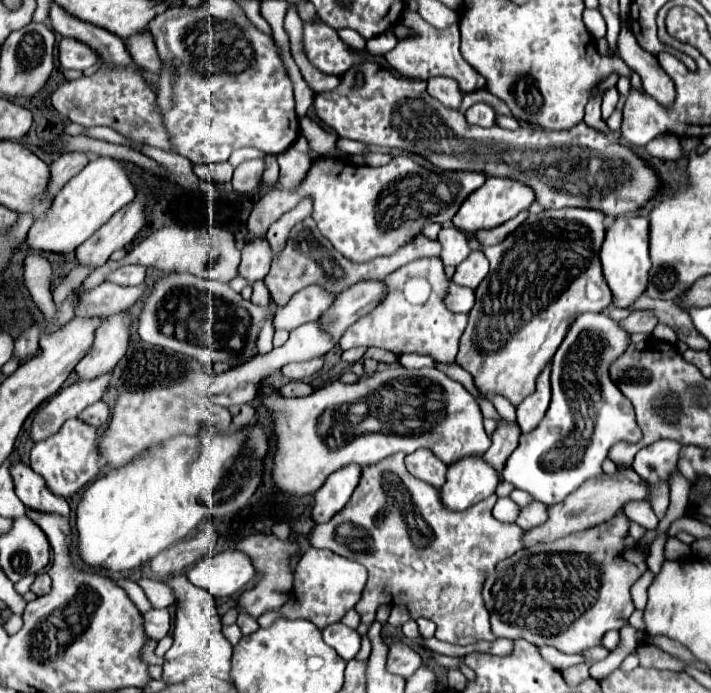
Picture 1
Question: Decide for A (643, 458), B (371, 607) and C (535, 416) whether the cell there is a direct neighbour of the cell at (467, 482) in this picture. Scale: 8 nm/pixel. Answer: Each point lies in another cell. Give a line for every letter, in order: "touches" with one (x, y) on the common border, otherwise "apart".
A: apart
B: touches (463, 509)
C: apart

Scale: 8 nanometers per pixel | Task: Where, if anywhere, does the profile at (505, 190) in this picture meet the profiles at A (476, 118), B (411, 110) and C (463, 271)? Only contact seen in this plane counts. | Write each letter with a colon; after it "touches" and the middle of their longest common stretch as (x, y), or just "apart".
A: apart
B: touches (518, 181)
C: apart

